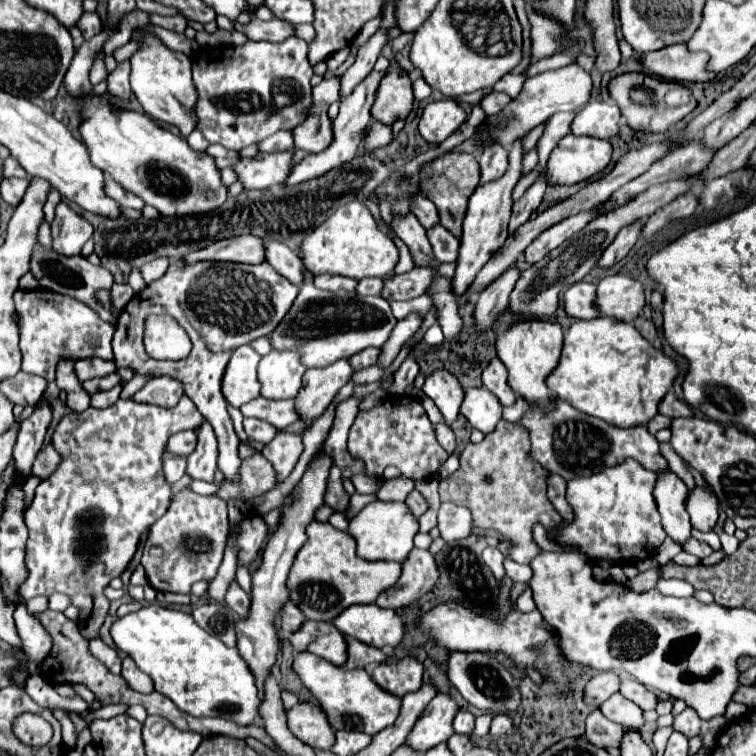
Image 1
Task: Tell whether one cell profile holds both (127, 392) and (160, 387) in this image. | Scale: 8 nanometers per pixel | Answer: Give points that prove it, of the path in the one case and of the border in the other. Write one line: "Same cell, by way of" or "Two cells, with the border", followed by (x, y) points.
Two cells, with the border (132, 399), (132, 396), (148, 380), (152, 380), (155, 377)

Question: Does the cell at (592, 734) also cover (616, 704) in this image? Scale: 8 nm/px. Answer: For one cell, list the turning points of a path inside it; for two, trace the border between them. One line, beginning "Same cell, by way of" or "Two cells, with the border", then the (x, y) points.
Two cells, with the border (599, 707), (606, 718), (621, 724), (625, 729)

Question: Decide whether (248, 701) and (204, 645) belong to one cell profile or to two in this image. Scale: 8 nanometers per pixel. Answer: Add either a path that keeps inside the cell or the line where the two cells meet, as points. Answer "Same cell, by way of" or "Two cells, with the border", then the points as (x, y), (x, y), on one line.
Same cell, by way of (243, 697)

